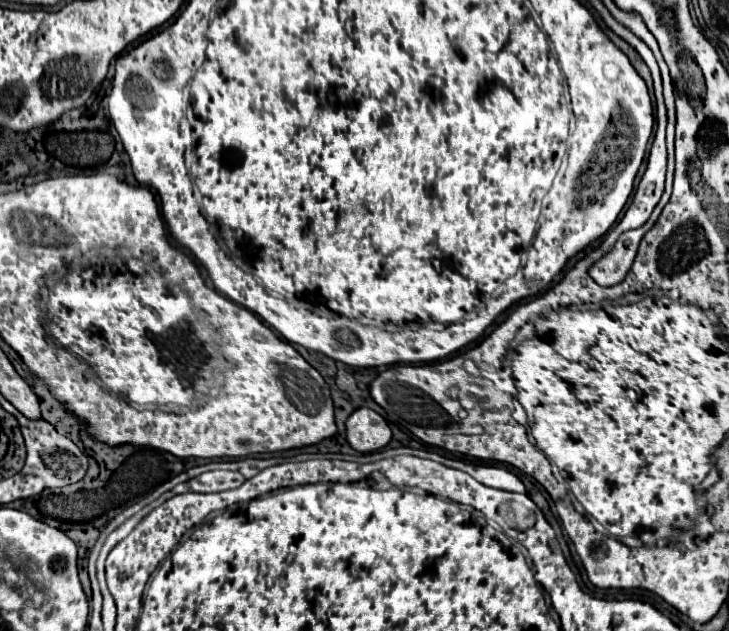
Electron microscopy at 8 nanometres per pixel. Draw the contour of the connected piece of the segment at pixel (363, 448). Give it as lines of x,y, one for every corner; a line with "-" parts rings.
370,408
354,410
345,426
348,443
356,452
362,454
382,450
392,438
392,430
388,422

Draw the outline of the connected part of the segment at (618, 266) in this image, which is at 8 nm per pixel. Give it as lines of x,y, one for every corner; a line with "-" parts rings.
636,228
636,230
628,230
624,232
618,242
614,244
614,248
600,260
596,262
592,268
590,268
590,276
600,284
600,286
614,286
614,284
620,284
634,258
636,258
636,250
638,250
638,244
644,236
644,230
642,228

